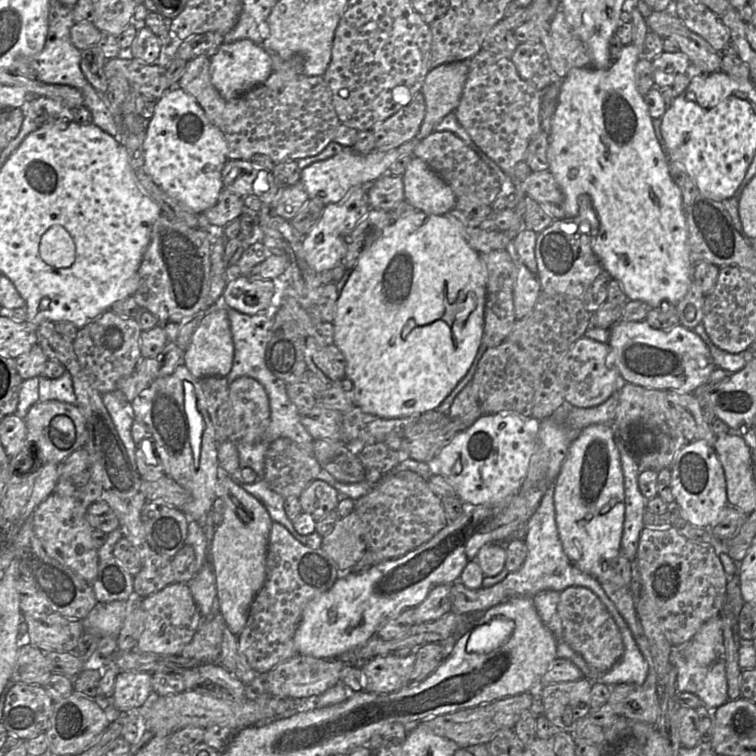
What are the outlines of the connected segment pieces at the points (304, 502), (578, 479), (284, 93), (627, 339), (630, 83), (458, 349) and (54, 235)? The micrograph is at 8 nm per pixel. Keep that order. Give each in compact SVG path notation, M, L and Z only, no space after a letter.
M313 480L301 493L299 501L302 512L320 521L336 510L340 494L331 485L321 480Z
M593 424L583 428L577 434L569 447L568 455L562 465L561 471L554 483L554 486L556 523L564 552L578 569L588 575L593 576L594 578L597 578L605 570L605 567L607 567L607 561L614 560L621 553L621 541L625 519L624 476L620 461L620 453L615 441L615 435L612 427L606 424Z
M200 55L189 60L177 85L196 100L207 118L221 131L228 145L228 160L250 160L256 154L263 154L275 164L297 161L301 158L316 156L333 141L341 122L323 76L302 74L292 80L285 80L279 72L272 72L262 84L248 90L238 98L225 100L211 82L210 58Z
M620 320L609 332L606 365L618 371L621 382L688 394L704 384L717 368L703 340L693 330L681 324L661 330L652 328L646 320Z
M631 43L623 47L617 60L611 63L608 68L597 69L594 67L572 68L560 81L559 96L556 109L551 118L549 145L547 157L549 170L554 175L564 194L564 205L567 217L575 217L579 213L579 197L583 194L589 196L593 209L595 210L599 226L591 235L592 249L599 259L602 267L610 272L612 278L617 279L628 298L628 300L639 300L647 303L651 308L659 307L662 302L676 306L687 293L693 281L693 266L690 260L688 245L688 229L686 212L683 207L680 188L672 179L668 159L664 155L661 146L655 135L653 118L650 116L644 96L640 94L635 83L635 66L642 57L637 47Z
M417 211L392 222L381 236L360 256L339 294L336 303L333 344L346 360L346 378L352 382L355 405L363 412L381 418L405 418L436 410L456 385L467 374L484 332L484 309L487 291L487 269L481 255L468 243L458 220L451 215L435 215Z
M55 225L42 235L39 253L48 265L68 268L75 261L75 243L64 227Z

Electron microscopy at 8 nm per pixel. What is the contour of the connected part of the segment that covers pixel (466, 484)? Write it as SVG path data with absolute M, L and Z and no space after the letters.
M515 411L483 414L440 450L433 465L453 485L463 503L498 503L521 487L536 451L540 426L538 419Z

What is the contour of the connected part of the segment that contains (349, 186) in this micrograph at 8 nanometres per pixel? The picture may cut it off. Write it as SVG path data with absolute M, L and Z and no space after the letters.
M415 138L398 148L388 152L373 150L368 154L360 154L352 149L343 149L337 155L315 162L301 170L300 182L304 185L309 199L319 200L324 205L339 203L344 200L352 189L363 184L372 184L385 175L390 166L404 155L412 155L420 141Z

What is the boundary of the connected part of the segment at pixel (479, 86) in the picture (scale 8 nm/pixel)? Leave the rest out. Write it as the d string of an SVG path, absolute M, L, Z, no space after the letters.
M481 49L468 60L469 72L465 81L460 103L454 113L460 125L466 130L473 142L491 159L503 172L517 182L514 177L514 167L524 161L526 150L531 138L541 130L541 95L532 84L522 79L510 58L497 56Z

